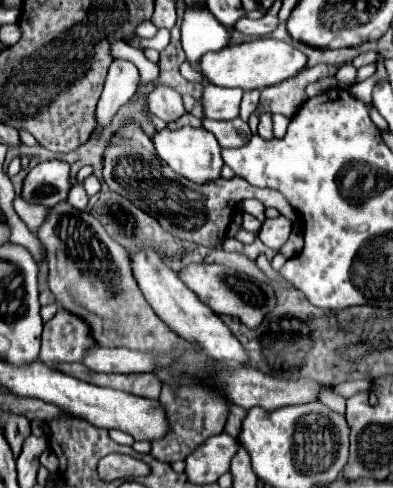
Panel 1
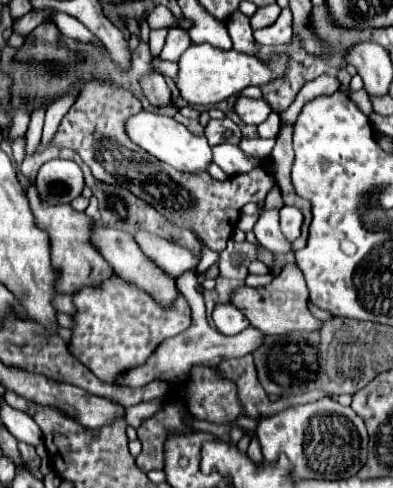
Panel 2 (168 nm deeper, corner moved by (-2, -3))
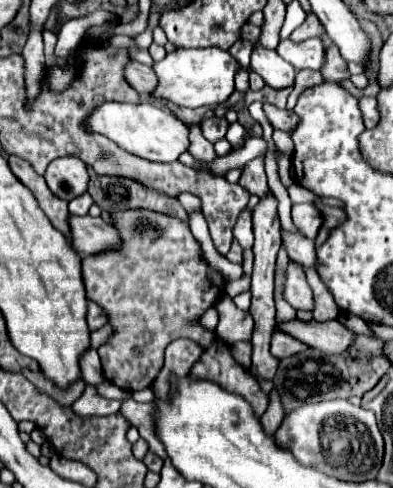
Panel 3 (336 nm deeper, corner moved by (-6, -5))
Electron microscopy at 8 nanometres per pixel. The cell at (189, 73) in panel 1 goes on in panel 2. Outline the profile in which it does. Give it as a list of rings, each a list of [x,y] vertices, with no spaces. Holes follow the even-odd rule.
[[[157,57],[157,59],[151,59],[151,67],[157,67],[163,75],[167,75],[167,77],[171,77],[171,79],[177,77],[177,63],[163,61],[161,57]],[[153,63],[155,63],[155,65],[153,65]]]

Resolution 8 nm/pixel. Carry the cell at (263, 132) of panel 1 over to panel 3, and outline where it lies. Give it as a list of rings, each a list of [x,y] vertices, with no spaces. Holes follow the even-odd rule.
[[[273,131],[273,141],[275,141],[275,147],[283,153],[291,153],[293,151],[293,141],[291,137],[285,133],[285,131]]]

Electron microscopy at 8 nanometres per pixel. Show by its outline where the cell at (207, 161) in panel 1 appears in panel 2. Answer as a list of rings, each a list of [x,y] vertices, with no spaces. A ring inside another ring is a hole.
[[[141,109],[137,115],[131,115],[127,119],[125,129],[127,129],[127,137],[131,137],[131,141],[135,145],[143,147],[143,151],[147,151],[149,155],[157,157],[159,161],[163,161],[179,171],[187,171],[187,173],[205,171],[207,165],[213,161],[211,147],[209,147],[207,139],[193,135],[185,125],[177,123],[173,117]]]

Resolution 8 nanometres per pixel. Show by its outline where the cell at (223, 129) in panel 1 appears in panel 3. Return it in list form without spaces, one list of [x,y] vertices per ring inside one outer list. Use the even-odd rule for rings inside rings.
[[[225,117],[223,119],[203,119],[201,129],[203,129],[203,137],[213,143],[213,141],[219,141],[219,139],[225,137],[229,123],[227,123]]]

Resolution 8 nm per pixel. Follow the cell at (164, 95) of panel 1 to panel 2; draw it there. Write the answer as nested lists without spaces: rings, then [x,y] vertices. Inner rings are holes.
[[[155,71],[145,73],[139,79],[139,85],[141,85],[145,97],[151,101],[151,105],[161,107],[161,105],[171,103],[171,91],[169,91],[169,87],[165,83],[165,77],[161,73],[155,73]]]

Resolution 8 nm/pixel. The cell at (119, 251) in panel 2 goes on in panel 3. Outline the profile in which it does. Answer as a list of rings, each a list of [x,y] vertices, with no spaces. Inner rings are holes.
[[[71,215],[69,225],[71,225],[71,245],[79,255],[89,257],[103,251],[111,251],[111,249],[119,251],[123,245],[119,231],[107,225],[99,217]]]

